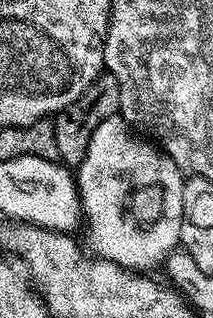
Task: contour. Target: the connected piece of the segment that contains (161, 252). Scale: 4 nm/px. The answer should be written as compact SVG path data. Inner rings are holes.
M120 114L104 120L99 130L95 130L83 162L76 165L75 179L77 192L81 196L83 220L86 225L89 223L88 251L100 259L145 274L153 270L149 268L160 269L169 253L178 247L186 177L168 152L148 139L140 140L136 134Z

